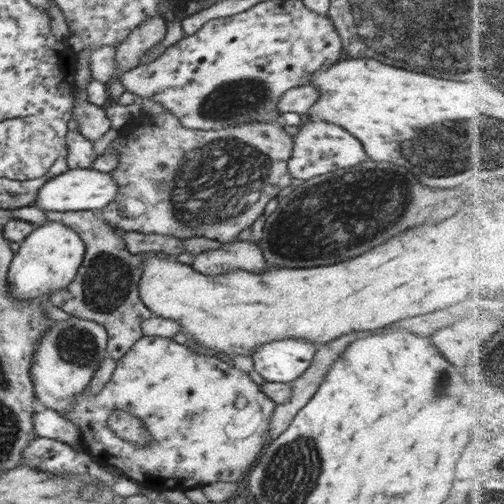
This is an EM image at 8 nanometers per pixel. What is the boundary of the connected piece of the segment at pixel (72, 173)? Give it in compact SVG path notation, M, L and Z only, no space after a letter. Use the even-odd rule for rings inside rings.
M69 168L61 175L45 182L38 189L33 206L42 209L44 212L96 211L106 208L108 204L112 203L117 192L117 182L110 176L110 173L102 173L89 168Z

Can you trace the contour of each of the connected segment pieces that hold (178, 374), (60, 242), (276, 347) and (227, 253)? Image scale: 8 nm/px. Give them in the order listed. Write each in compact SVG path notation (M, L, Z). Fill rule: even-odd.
M143 336L135 344L134 347L126 352L125 356L120 357L115 361L115 369L110 377L110 380L102 387L99 394L91 394L90 389L86 388L80 395L76 396L73 407L68 413L62 413L61 415L70 422L73 422L79 428L81 442L80 445L85 450L90 451L93 454L94 460L100 465L116 466L118 468L132 468L132 470L124 470L124 474L128 474L128 478L140 478L139 484L142 482L142 476L154 476L154 478L172 478L174 484L180 484L180 486L186 486L186 490L192 489L192 486L196 484L208 485L214 482L228 482L237 483L238 480L242 480L243 474L252 466L254 466L256 460L263 452L267 442L267 436L269 435L269 424L273 410L277 405L270 397L265 396L265 393L261 391L258 385L250 379L247 372L240 369L236 369L228 359L221 356L215 356L214 354L207 352L197 352L190 347L174 342L173 338L163 338L158 336ZM115 410L122 410L122 412L128 412L136 418L139 418L143 425L147 428L147 431L151 436L151 445L147 447L139 447L133 442L128 442L123 438L120 438L108 424L108 418Z
M44 220L42 226L22 242L13 256L8 272L9 293L19 300L39 299L48 293L66 289L81 268L85 244L73 229L62 223Z
M296 338L268 342L252 353L253 369L268 382L291 383L310 366L318 349Z
M235 240L222 243L222 248L218 250L208 250L194 256L189 265L206 276L217 276L237 269L260 273L267 268L268 263L256 243Z

